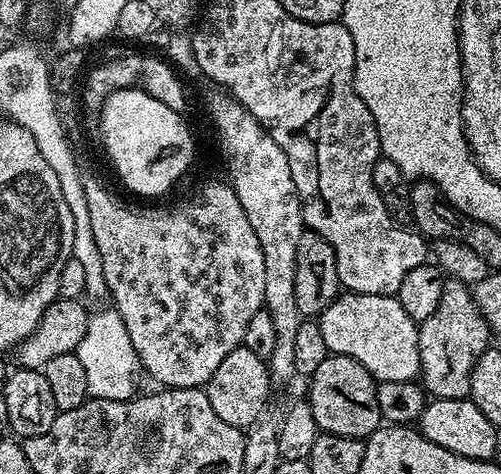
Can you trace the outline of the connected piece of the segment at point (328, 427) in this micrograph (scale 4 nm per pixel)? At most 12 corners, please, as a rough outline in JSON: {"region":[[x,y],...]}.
{"region":[[330,354],[307,381],[321,433],[364,440],[381,427],[377,380]]}

